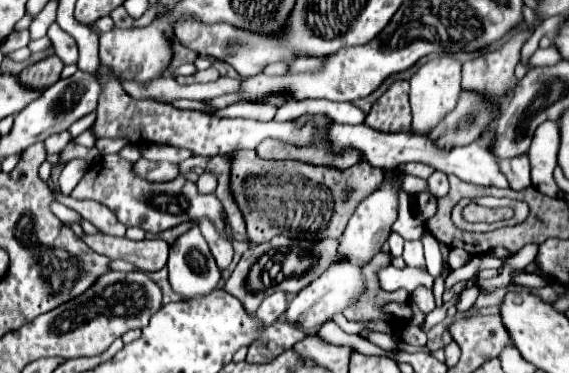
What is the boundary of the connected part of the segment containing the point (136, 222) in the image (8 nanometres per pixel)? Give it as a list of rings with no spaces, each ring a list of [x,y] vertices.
[[[105,155],[93,167],[89,167],[85,177],[71,191],[71,197],[99,201],[99,203],[107,205],[117,215],[117,219],[121,219],[121,223],[125,227],[141,227],[143,231],[149,231],[149,233],[161,233],[161,231],[177,227],[181,223],[199,221],[201,217],[207,217],[213,221],[213,225],[217,227],[217,233],[223,239],[235,241],[225,229],[227,225],[223,219],[223,207],[221,207],[221,203],[217,203],[217,197],[213,193],[201,195],[197,191],[195,183],[181,175],[167,183],[149,183],[145,179],[135,177],[131,167],[133,167],[133,163],[121,159],[119,155]]]

